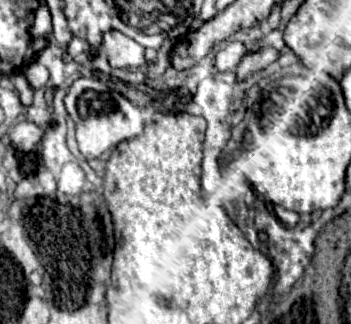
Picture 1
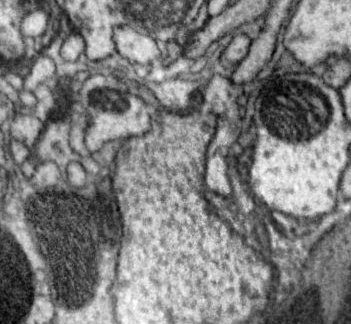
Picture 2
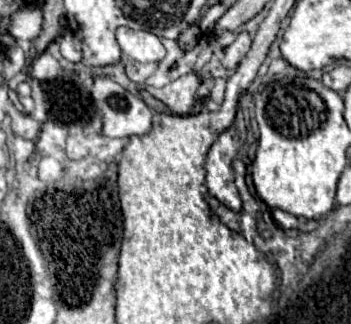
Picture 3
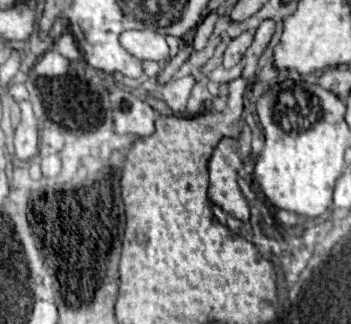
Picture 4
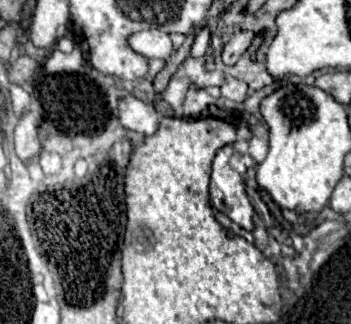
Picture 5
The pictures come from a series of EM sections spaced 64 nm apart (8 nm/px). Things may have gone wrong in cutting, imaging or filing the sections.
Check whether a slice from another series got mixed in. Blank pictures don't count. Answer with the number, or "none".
none

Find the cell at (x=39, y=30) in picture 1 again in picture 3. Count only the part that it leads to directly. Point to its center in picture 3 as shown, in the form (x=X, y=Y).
(x=27, y=24)

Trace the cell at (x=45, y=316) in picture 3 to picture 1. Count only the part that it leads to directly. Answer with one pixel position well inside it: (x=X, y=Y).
(x=35, y=315)

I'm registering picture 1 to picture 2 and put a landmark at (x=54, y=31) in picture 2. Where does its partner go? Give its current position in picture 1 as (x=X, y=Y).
(x=50, y=36)

